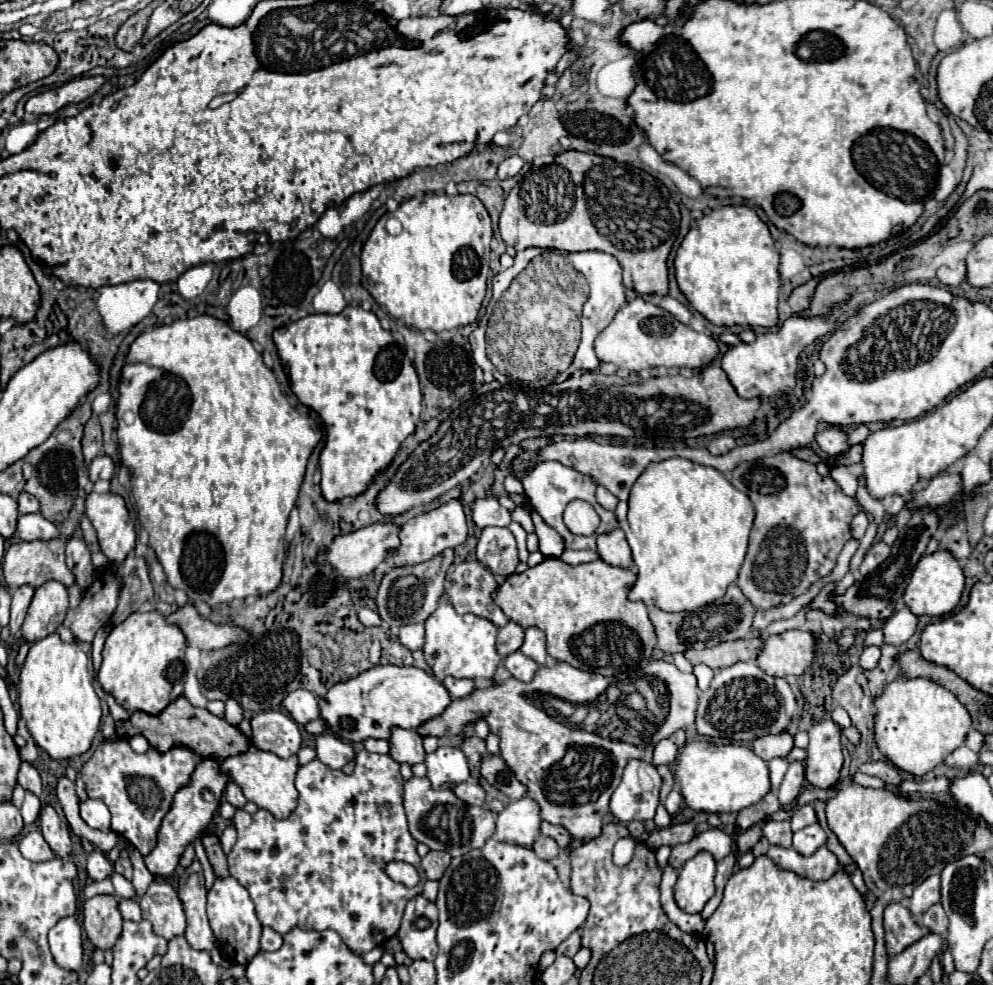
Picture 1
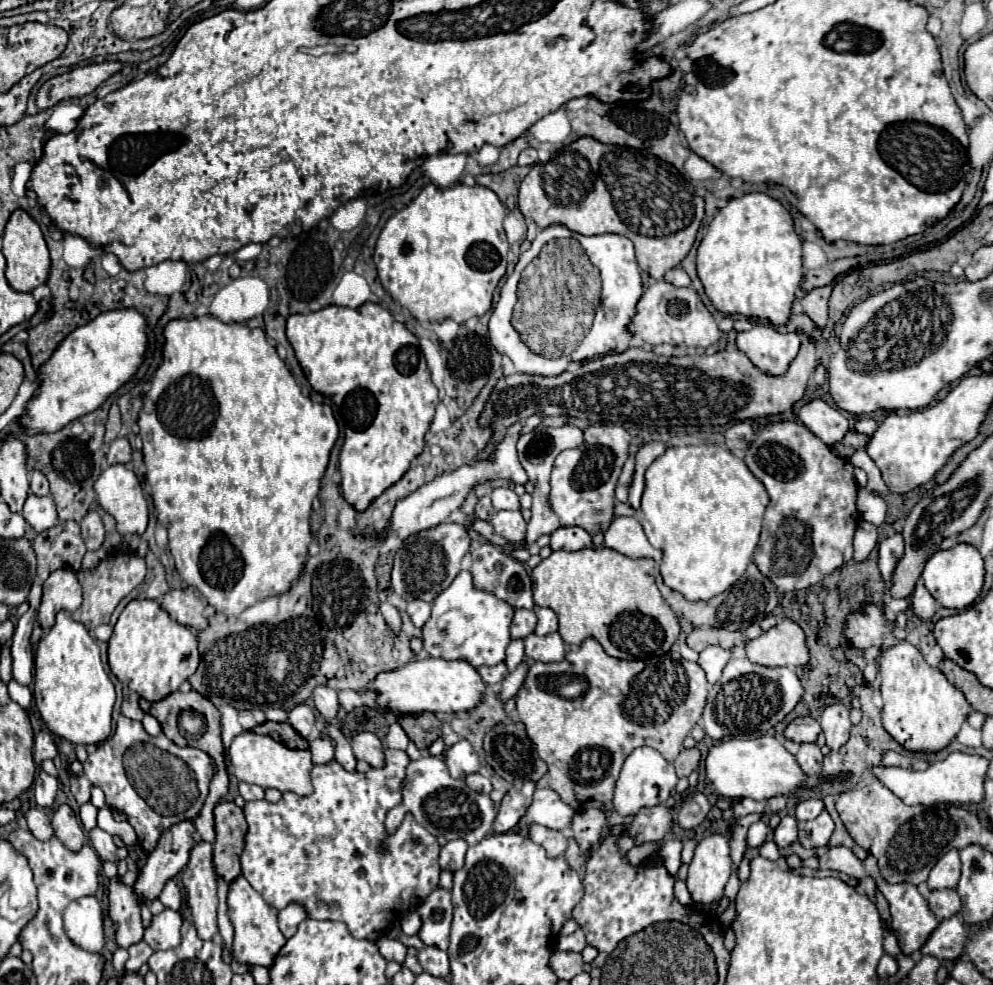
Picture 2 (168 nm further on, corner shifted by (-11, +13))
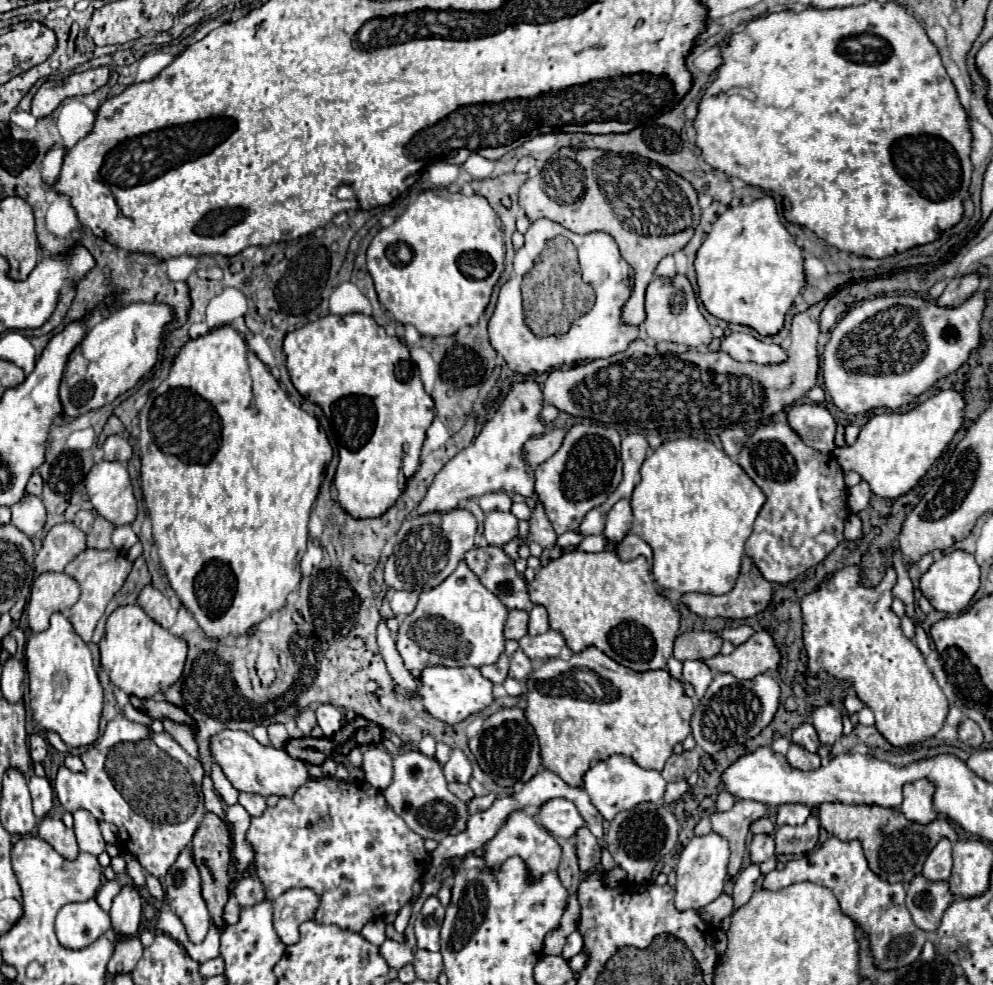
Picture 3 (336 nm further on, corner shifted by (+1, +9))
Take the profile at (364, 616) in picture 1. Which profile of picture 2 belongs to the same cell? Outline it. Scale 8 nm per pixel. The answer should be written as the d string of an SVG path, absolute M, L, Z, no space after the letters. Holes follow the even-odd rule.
M382 602L382 604L380 604L380 610L382 610L384 620L386 620L386 624L390 626L390 630L392 630L394 634L398 634L398 632L400 632L400 626L402 626L402 620L400 620L398 610L396 610L392 604L388 604L388 602Z

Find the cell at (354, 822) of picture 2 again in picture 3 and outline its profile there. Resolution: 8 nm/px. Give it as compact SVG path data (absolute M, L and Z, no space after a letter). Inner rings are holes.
M326 776L318 778L318 780L308 778L308 782L304 786L300 786L292 798L280 798L276 806L268 806L264 810L264 814L254 816L252 822L250 822L250 828L246 832L246 842L254 850L254 860L250 862L250 866L254 868L254 876L264 886L264 894L266 894L268 900L276 900L282 892L286 892L290 888L310 888L320 896L320 906L318 906L318 910L314 914L314 922L318 922L318 924L336 924L338 928L352 930L352 932L360 932L366 922L370 922L372 918L378 918L378 910L382 906L384 906L384 916L386 916L386 914L398 912L404 904L408 904L410 898L412 898L414 882L418 882L422 878L422 874L426 872L426 868L430 866L430 856L428 856L428 852L424 848L424 838L420 838L416 832L408 830L408 826L404 826L404 820L400 816L396 816L392 808L386 808L386 800L384 800L384 796L382 796L382 792L378 788L374 788L374 794L372 794L372 788L368 784L362 784L362 786L352 786L352 790L348 794L344 794L342 790L332 786L332 780L326 778Z

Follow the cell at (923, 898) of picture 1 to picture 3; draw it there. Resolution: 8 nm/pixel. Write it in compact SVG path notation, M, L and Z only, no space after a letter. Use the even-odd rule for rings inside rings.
M942 838L938 846L928 854L922 876L928 882L946 882L950 872L952 872L952 844L948 838Z

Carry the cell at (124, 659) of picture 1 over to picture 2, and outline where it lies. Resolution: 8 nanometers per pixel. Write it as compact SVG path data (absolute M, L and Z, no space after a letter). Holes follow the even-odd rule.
M132 600L126 604L126 608L122 610L116 626L114 626L114 634L108 642L108 664L112 674L126 686L130 686L130 690L138 692L142 698L156 702L166 698L168 694L176 692L180 688L180 684L184 680L188 680L196 668L198 668L198 644L196 644L196 634L188 628L182 626L174 620L170 620L170 616L162 610L158 600Z

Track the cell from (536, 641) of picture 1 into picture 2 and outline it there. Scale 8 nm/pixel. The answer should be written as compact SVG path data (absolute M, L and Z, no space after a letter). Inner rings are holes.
M536 606L534 612L538 616L538 624L536 624L536 634L538 636L544 636L544 634L550 634L550 632L558 630L558 618L556 618L556 612L552 608Z

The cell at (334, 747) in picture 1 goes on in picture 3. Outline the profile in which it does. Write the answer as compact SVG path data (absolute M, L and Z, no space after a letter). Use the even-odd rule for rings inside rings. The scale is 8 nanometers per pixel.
M378 746L362 748L362 772L368 784L384 790L392 782L392 756Z

